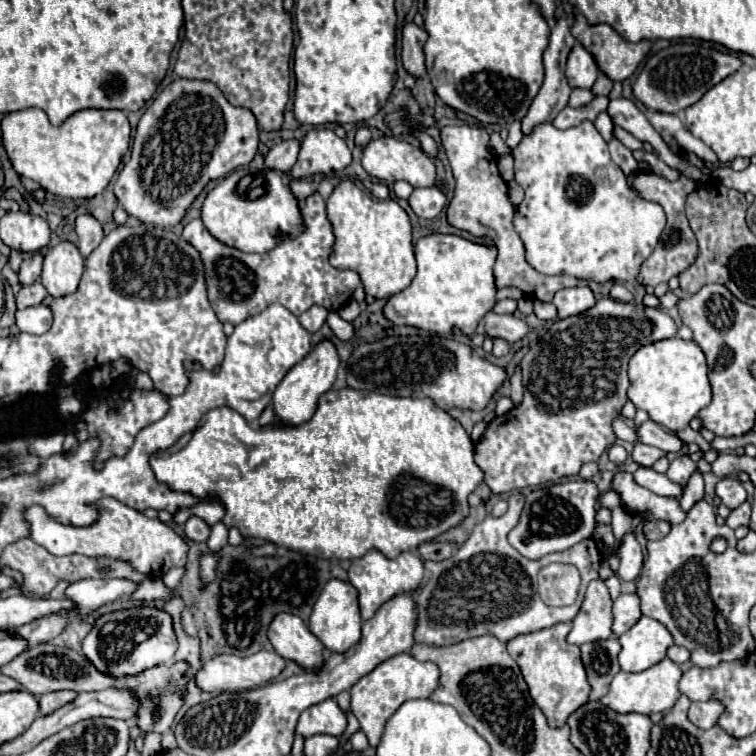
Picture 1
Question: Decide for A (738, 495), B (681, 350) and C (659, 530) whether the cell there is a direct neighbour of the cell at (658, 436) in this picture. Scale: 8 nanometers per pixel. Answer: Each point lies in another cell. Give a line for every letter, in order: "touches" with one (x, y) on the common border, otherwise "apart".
A: apart
B: touches (661, 425)
C: apart

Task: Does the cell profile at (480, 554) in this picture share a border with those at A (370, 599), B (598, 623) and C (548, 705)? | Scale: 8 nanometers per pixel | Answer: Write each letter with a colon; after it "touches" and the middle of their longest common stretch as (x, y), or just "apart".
A: touches (424, 579)
B: touches (584, 598)
C: touches (538, 630)

